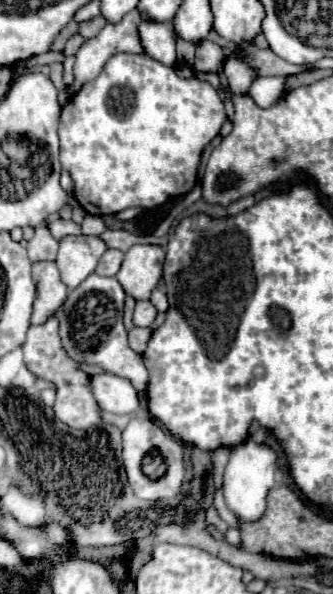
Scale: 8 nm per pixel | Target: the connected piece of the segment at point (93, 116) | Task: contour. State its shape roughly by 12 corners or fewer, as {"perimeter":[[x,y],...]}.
{"perimeter":[[113,55],[63,105],[61,167],[91,215],[189,193],[225,107]]}

